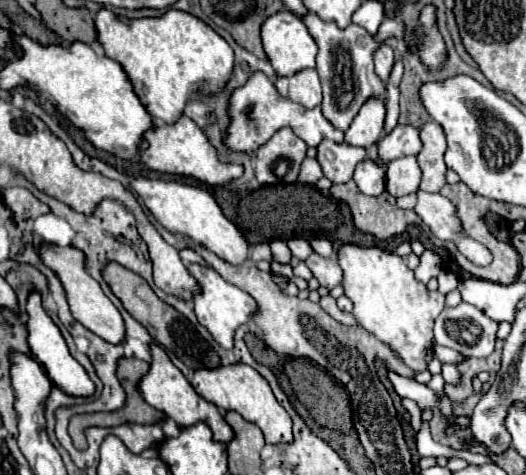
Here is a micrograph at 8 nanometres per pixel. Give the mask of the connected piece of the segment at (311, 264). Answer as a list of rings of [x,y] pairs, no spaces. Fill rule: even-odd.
[[[313,252],[305,260],[305,264],[313,272],[313,276],[319,280],[319,284],[325,288],[333,288],[333,286],[339,286],[343,282],[343,270],[335,258],[323,258],[323,256]]]

